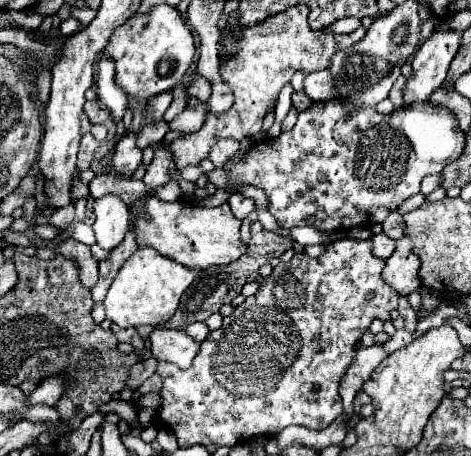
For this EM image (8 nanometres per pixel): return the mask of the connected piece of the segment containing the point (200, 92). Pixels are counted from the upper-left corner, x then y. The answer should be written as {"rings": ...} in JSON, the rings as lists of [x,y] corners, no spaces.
{"rings":[[[197,76],[195,82],[189,86],[189,96],[195,96],[199,100],[209,100],[209,96],[211,96],[211,84],[207,84],[207,78]]]}

